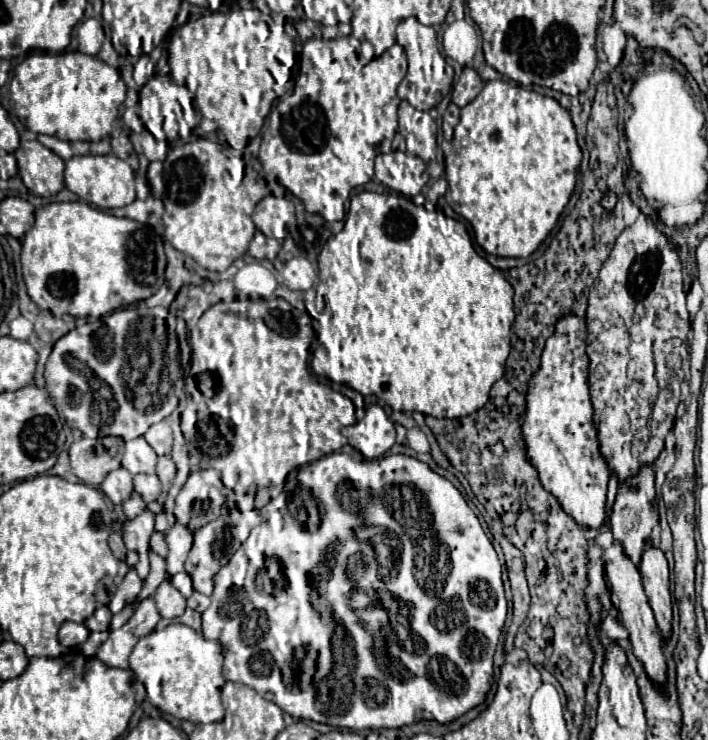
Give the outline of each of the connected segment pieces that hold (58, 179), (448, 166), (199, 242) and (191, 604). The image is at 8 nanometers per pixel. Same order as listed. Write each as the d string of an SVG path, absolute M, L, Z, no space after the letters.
M38 140L22 142L14 156L20 176L32 194L48 198L64 188L64 160Z
M492 80L492 82L486 82L482 92L470 104L466 104L460 112L460 122L454 128L452 152L445 157L445 178L448 180L448 192L446 192L445 198L448 200L448 204L454 208L456 214L464 216L470 222L478 246L482 246L488 254L501 257L527 258L544 242L544 238L556 226L562 210L566 208L566 204L568 204L568 200L574 192L574 186L576 186L576 176L578 176L580 162L582 162L582 152L580 152L580 146L578 146L578 140L576 140L576 130L574 130L572 118L554 98L548 98L544 94L538 94L534 90L527 89L519 84L506 82L506 80Z
M217 129L218 141L196 140L168 152L164 160L164 214L166 240L182 254L194 258L202 268L224 272L238 260L254 236L252 212L258 198L250 198L244 178L259 178L253 167L244 163L243 150L233 149Z
M194 592L194 594L188 598L188 608L196 610L196 612L204 612L204 610L208 608L208 604L210 604L210 598L204 596L204 594L200 594L200 592Z

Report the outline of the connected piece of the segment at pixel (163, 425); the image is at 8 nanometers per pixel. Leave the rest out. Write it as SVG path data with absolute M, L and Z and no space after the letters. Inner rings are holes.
M168 420L152 424L148 428L148 432L144 434L144 438L154 448L154 452L158 456L168 456L170 454L170 448L172 448L172 430L170 430Z

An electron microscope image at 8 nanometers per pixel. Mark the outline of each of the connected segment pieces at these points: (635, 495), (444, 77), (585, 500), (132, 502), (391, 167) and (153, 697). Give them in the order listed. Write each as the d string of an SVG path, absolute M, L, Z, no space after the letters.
M644 466L636 476L626 480L618 488L618 496L614 502L614 510L612 510L612 518L610 518L610 530L614 534L614 540L622 546L624 554L636 564L636 568L640 566L640 558L644 554L644 546L650 538L650 532L658 524L658 510L654 506L654 496L656 496L654 472L650 466Z
M406 18L396 28L396 43L400 44L408 56L408 72L398 86L400 100L406 100L416 110L430 110L452 90L454 69L446 69L446 60L441 55L436 32L432 26L416 22L416 18Z
M570 314L556 324L556 332L548 338L542 352L540 370L530 380L522 432L542 486L558 498L564 512L578 524L600 528L608 518L606 488L610 470L598 450L596 428L592 426L588 364L586 324L582 318Z
M134 492L134 494L128 498L128 502L122 504L122 508L124 508L126 518L136 518L136 516L140 516L140 514L146 510L146 502L140 498L140 494Z
M396 150L376 156L374 178L400 194L414 198L428 182L428 168L424 160Z
M170 624L140 638L130 654L130 668L142 680L148 700L162 712L194 724L220 722L224 708L220 702L222 678L222 646L216 640L206 640L184 624Z

